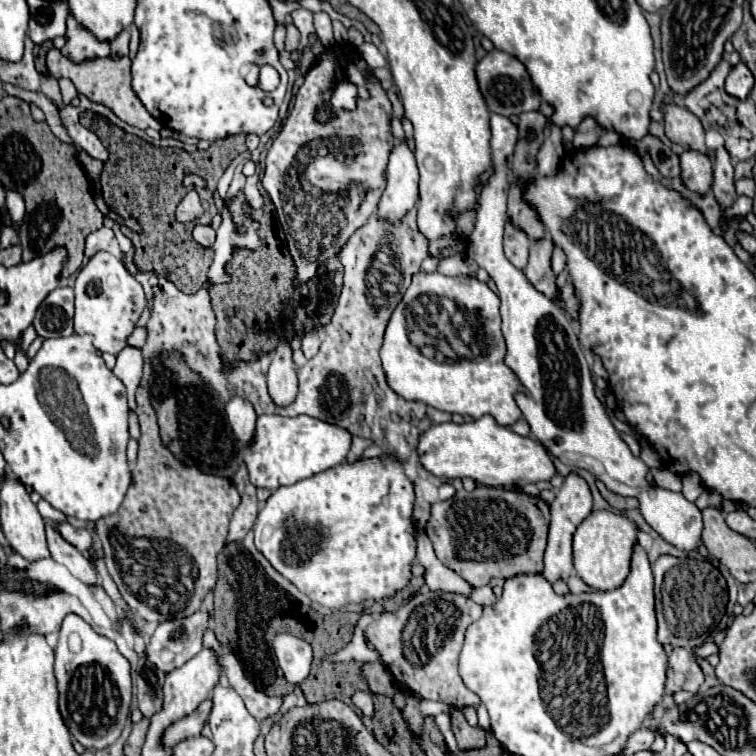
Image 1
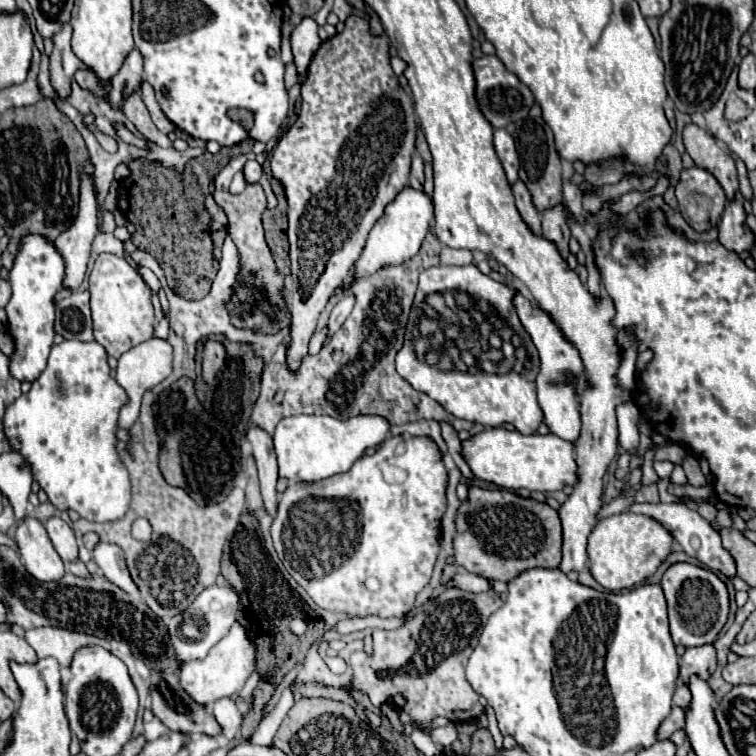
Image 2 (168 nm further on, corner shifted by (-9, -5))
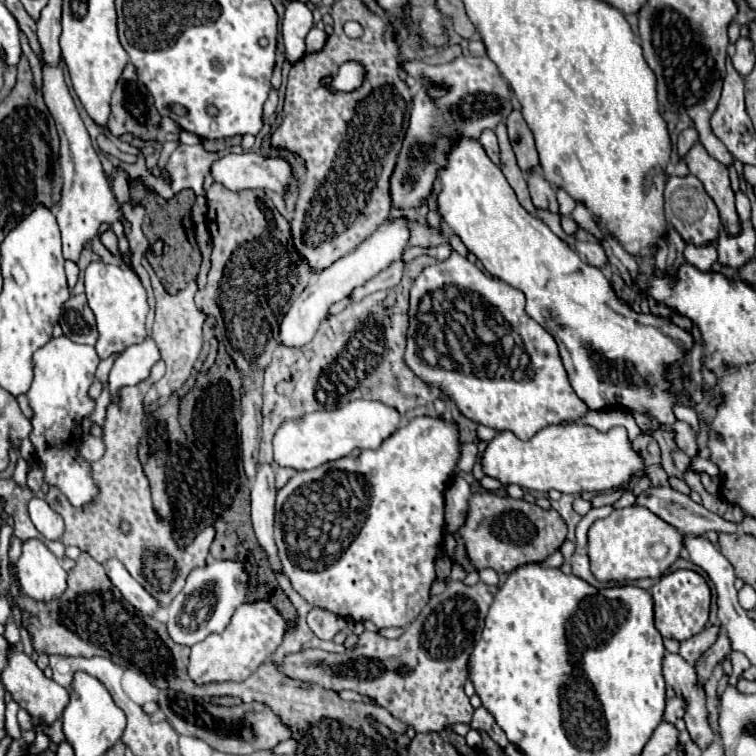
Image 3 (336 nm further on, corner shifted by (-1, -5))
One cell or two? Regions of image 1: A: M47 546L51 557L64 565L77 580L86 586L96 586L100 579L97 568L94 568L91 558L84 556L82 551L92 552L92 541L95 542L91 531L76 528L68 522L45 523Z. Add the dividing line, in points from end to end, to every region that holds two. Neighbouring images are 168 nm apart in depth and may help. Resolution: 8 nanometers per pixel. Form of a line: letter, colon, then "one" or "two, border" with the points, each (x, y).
A: two, border (55, 526), (54, 528), (69, 543), (81, 551)

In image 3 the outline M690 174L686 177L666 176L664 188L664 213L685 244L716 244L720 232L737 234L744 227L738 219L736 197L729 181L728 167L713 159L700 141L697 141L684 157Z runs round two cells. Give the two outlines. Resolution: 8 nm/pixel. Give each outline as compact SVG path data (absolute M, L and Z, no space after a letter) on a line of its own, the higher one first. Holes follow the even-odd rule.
M697 141L684 157L690 175L695 175L719 209L722 228L729 234L737 234L744 227L738 219L736 197L729 181L728 167L713 159L700 141Z
M668 174L666 176L664 213L668 224L679 232L685 244L697 246L705 243L716 244L717 237L723 230L719 209L717 209L715 201L707 194L705 186L695 175L676 177Z

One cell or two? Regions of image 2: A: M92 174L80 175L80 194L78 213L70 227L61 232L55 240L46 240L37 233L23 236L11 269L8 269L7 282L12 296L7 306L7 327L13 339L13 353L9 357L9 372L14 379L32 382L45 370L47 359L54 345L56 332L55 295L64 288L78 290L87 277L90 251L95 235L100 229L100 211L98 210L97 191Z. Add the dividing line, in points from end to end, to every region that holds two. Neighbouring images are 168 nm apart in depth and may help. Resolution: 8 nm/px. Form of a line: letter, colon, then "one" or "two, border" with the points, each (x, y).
A: two, border (54, 240), (54, 246), (65, 263), (65, 275), (62, 280), (64, 287)

